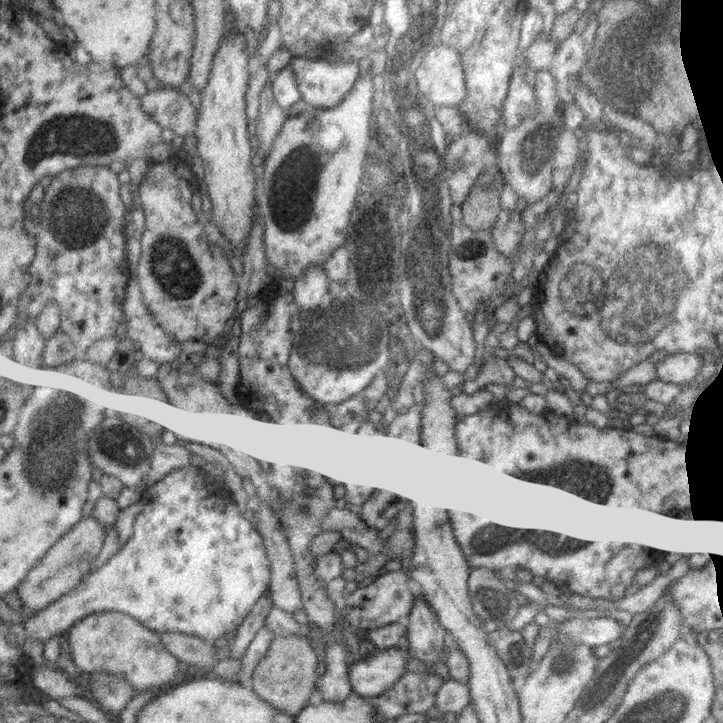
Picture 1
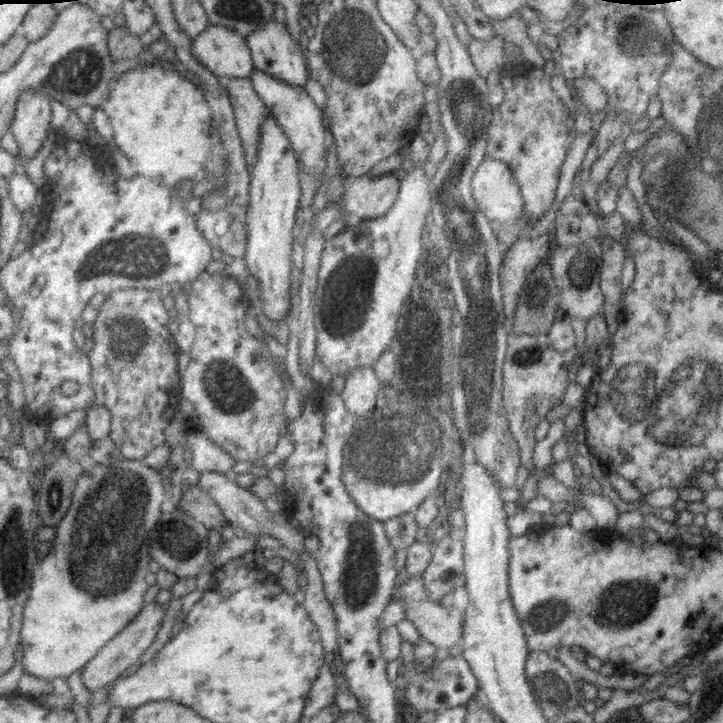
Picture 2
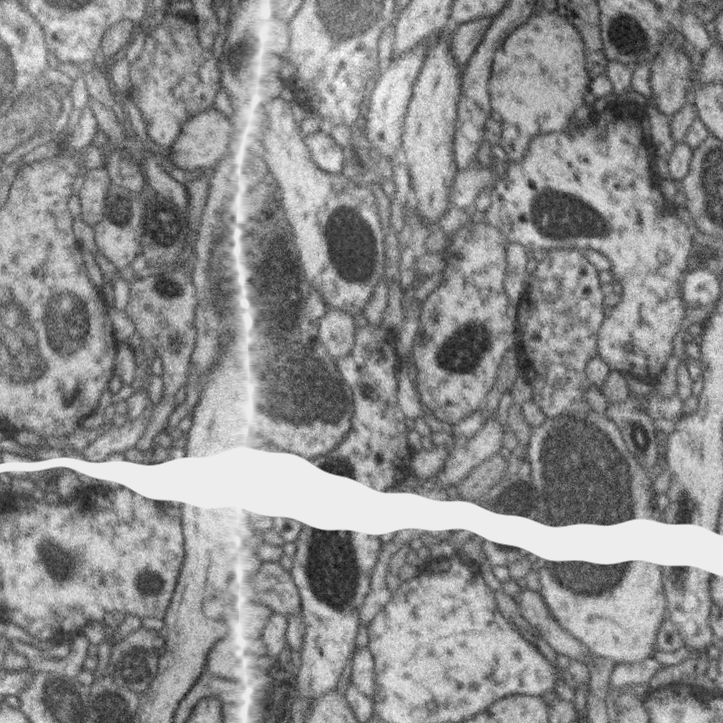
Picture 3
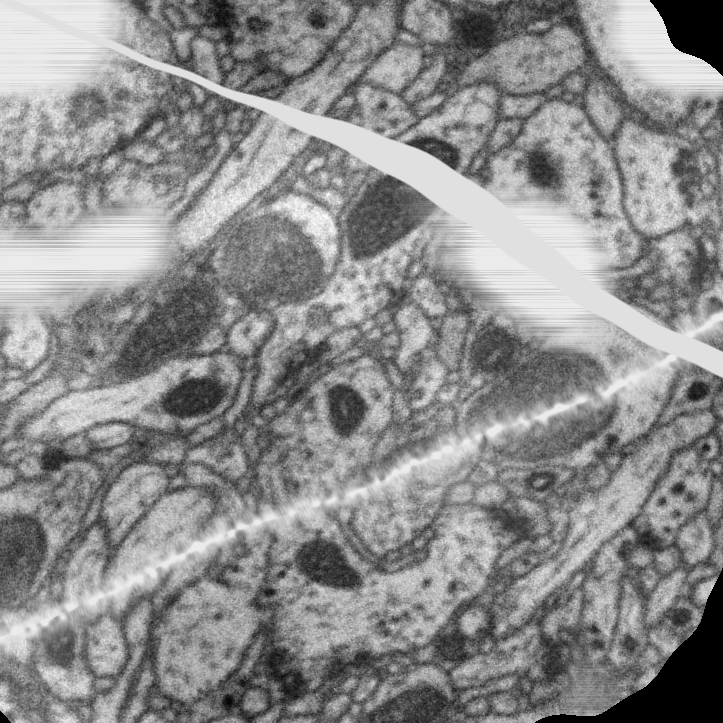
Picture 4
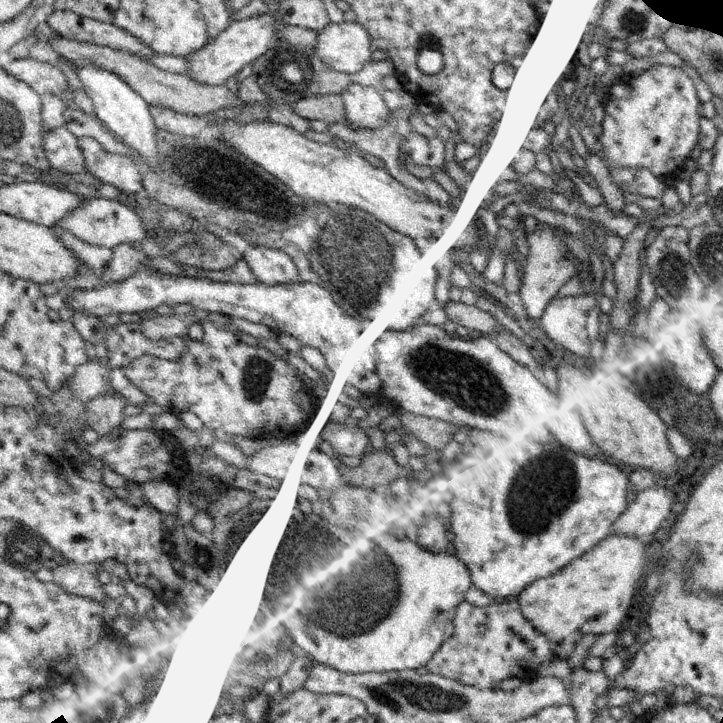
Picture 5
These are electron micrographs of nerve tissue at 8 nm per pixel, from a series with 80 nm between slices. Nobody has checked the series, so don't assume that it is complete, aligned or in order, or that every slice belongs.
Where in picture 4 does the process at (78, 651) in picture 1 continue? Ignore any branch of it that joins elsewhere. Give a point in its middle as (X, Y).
(661, 183)

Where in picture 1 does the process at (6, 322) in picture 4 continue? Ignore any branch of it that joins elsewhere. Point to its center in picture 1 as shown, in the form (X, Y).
(439, 76)

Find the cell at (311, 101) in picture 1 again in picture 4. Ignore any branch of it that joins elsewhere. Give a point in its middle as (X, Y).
(104, 435)

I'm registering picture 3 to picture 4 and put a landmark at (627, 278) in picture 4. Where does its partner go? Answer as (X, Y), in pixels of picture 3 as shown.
(549, 655)

